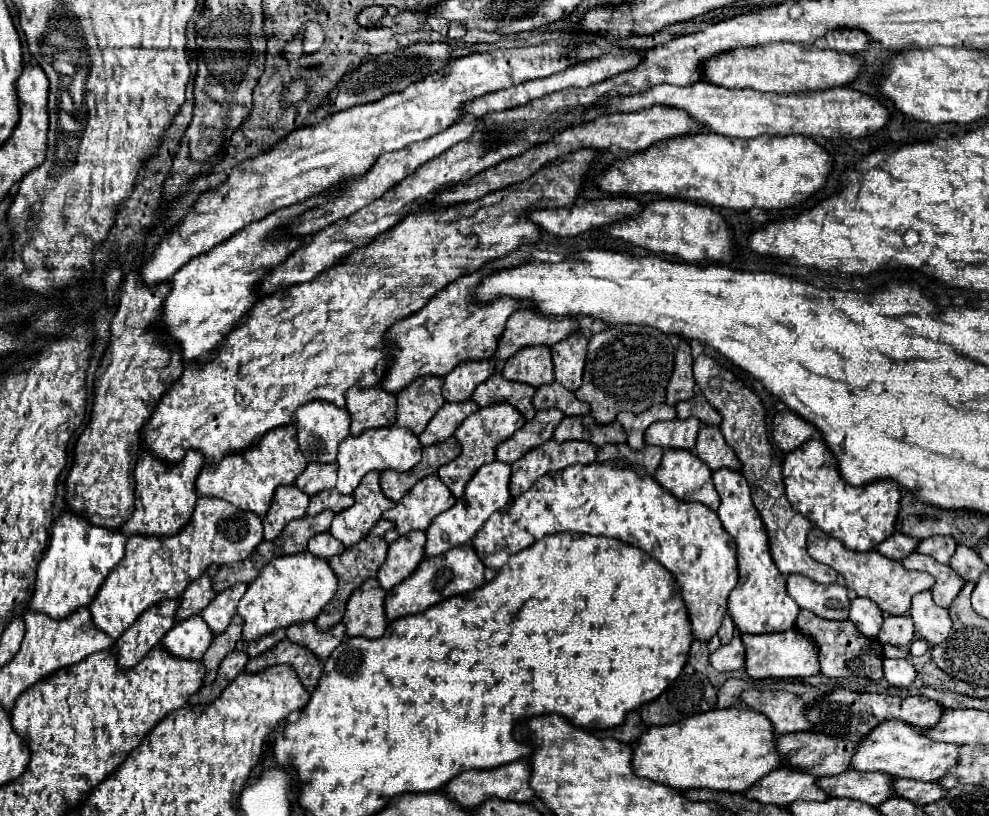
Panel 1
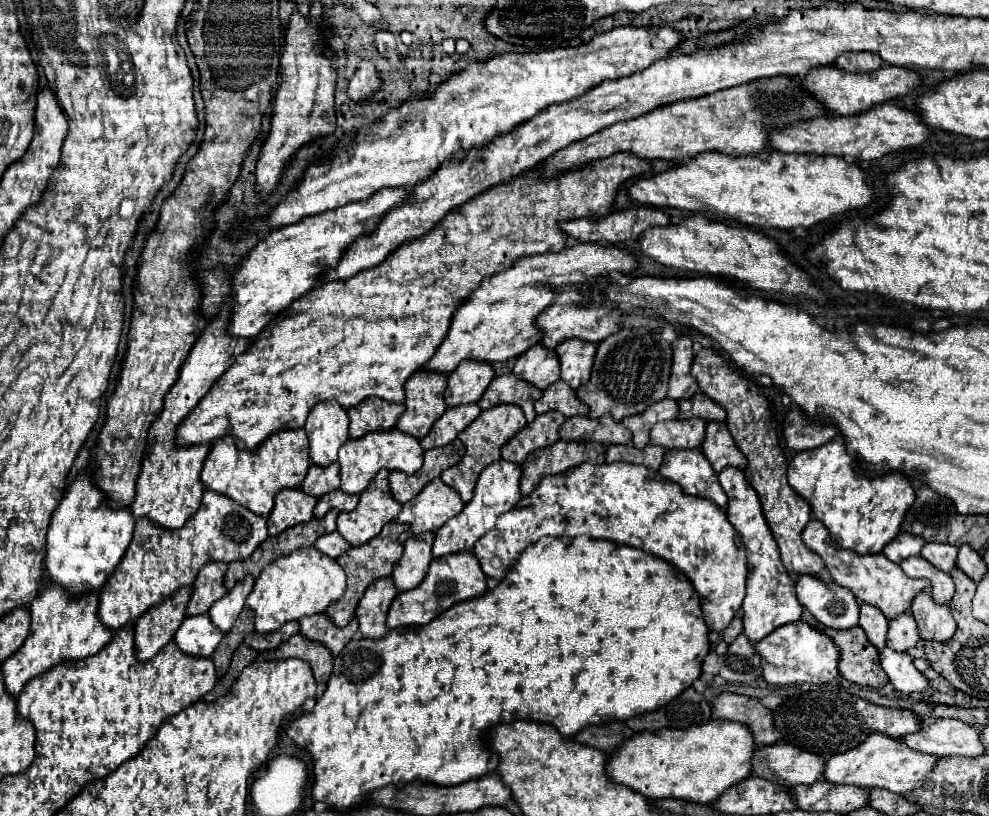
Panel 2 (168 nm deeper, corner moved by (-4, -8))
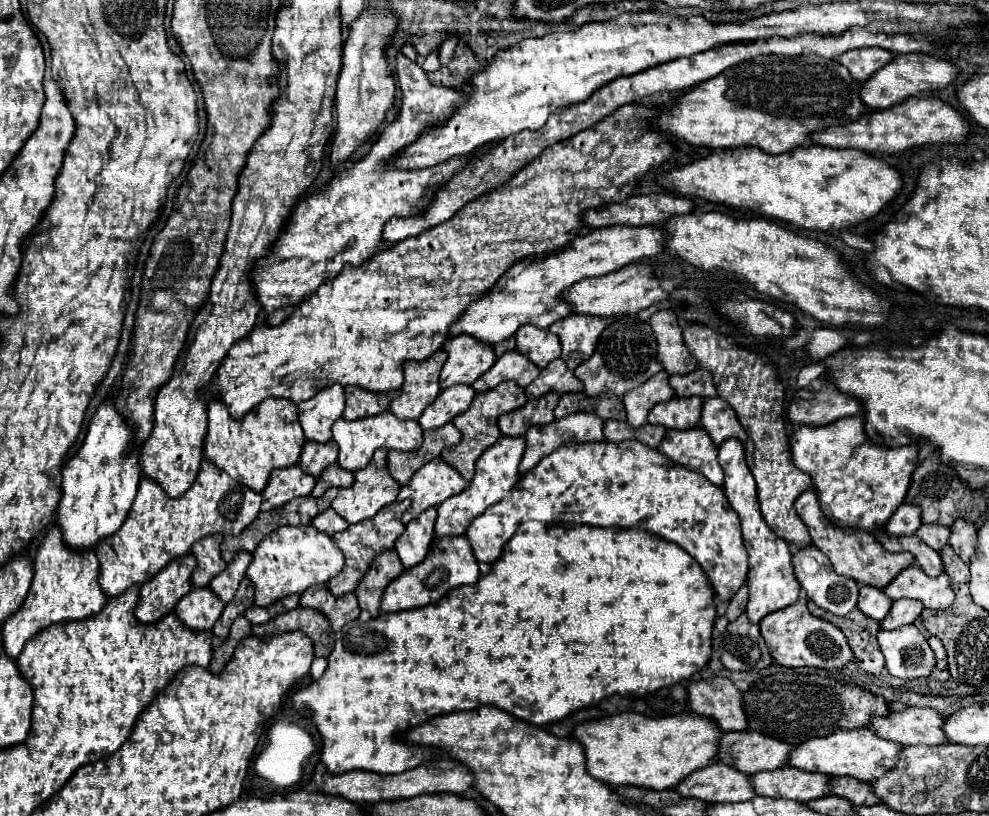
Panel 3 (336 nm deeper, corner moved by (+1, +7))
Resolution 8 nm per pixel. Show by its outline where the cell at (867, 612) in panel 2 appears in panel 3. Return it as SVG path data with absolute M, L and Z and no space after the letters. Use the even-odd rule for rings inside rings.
M861 587L861 593L859 593L859 611L863 611L867 617L875 619L875 621L883 621L887 611L891 609L893 601L879 589L875 587Z

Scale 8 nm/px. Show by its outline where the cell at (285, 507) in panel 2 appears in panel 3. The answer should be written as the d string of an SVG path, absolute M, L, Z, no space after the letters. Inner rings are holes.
M299 465L287 469L275 469L269 477L267 487L261 493L263 497L261 511L271 511L283 507L291 499L311 495L313 487L315 487L315 477L303 473Z

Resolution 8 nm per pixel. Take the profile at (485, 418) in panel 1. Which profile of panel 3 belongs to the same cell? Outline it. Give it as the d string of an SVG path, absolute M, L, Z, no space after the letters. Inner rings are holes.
M507 381L507 383L499 383L495 389L489 389L485 393L477 393L471 407L457 415L453 419L455 427L463 433L463 439L459 445L455 447L449 447L443 451L441 459L447 461L453 469L457 469L459 475L463 475L465 481L471 481L473 479L473 471L475 471L475 461L481 457L481 453L491 445L495 443L499 437L501 437L501 431L497 427L497 417L507 413L507 411L513 411L515 407L523 407L527 403L527 397L523 393L521 387L517 387L513 381Z

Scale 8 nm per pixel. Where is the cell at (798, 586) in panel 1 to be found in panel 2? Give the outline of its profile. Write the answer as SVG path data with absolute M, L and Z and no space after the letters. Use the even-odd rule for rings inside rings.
M804 574L796 580L796 592L800 604L808 608L824 626L838 630L850 630L858 626L860 608L850 590L836 584L830 586L830 582L824 582L818 576Z

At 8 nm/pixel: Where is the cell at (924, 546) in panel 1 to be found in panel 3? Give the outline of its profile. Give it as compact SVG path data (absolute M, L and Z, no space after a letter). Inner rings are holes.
M921 525L915 535L919 535L921 541L925 541L931 549L939 553L947 545L949 533L951 533L949 527L943 527L943 525Z

